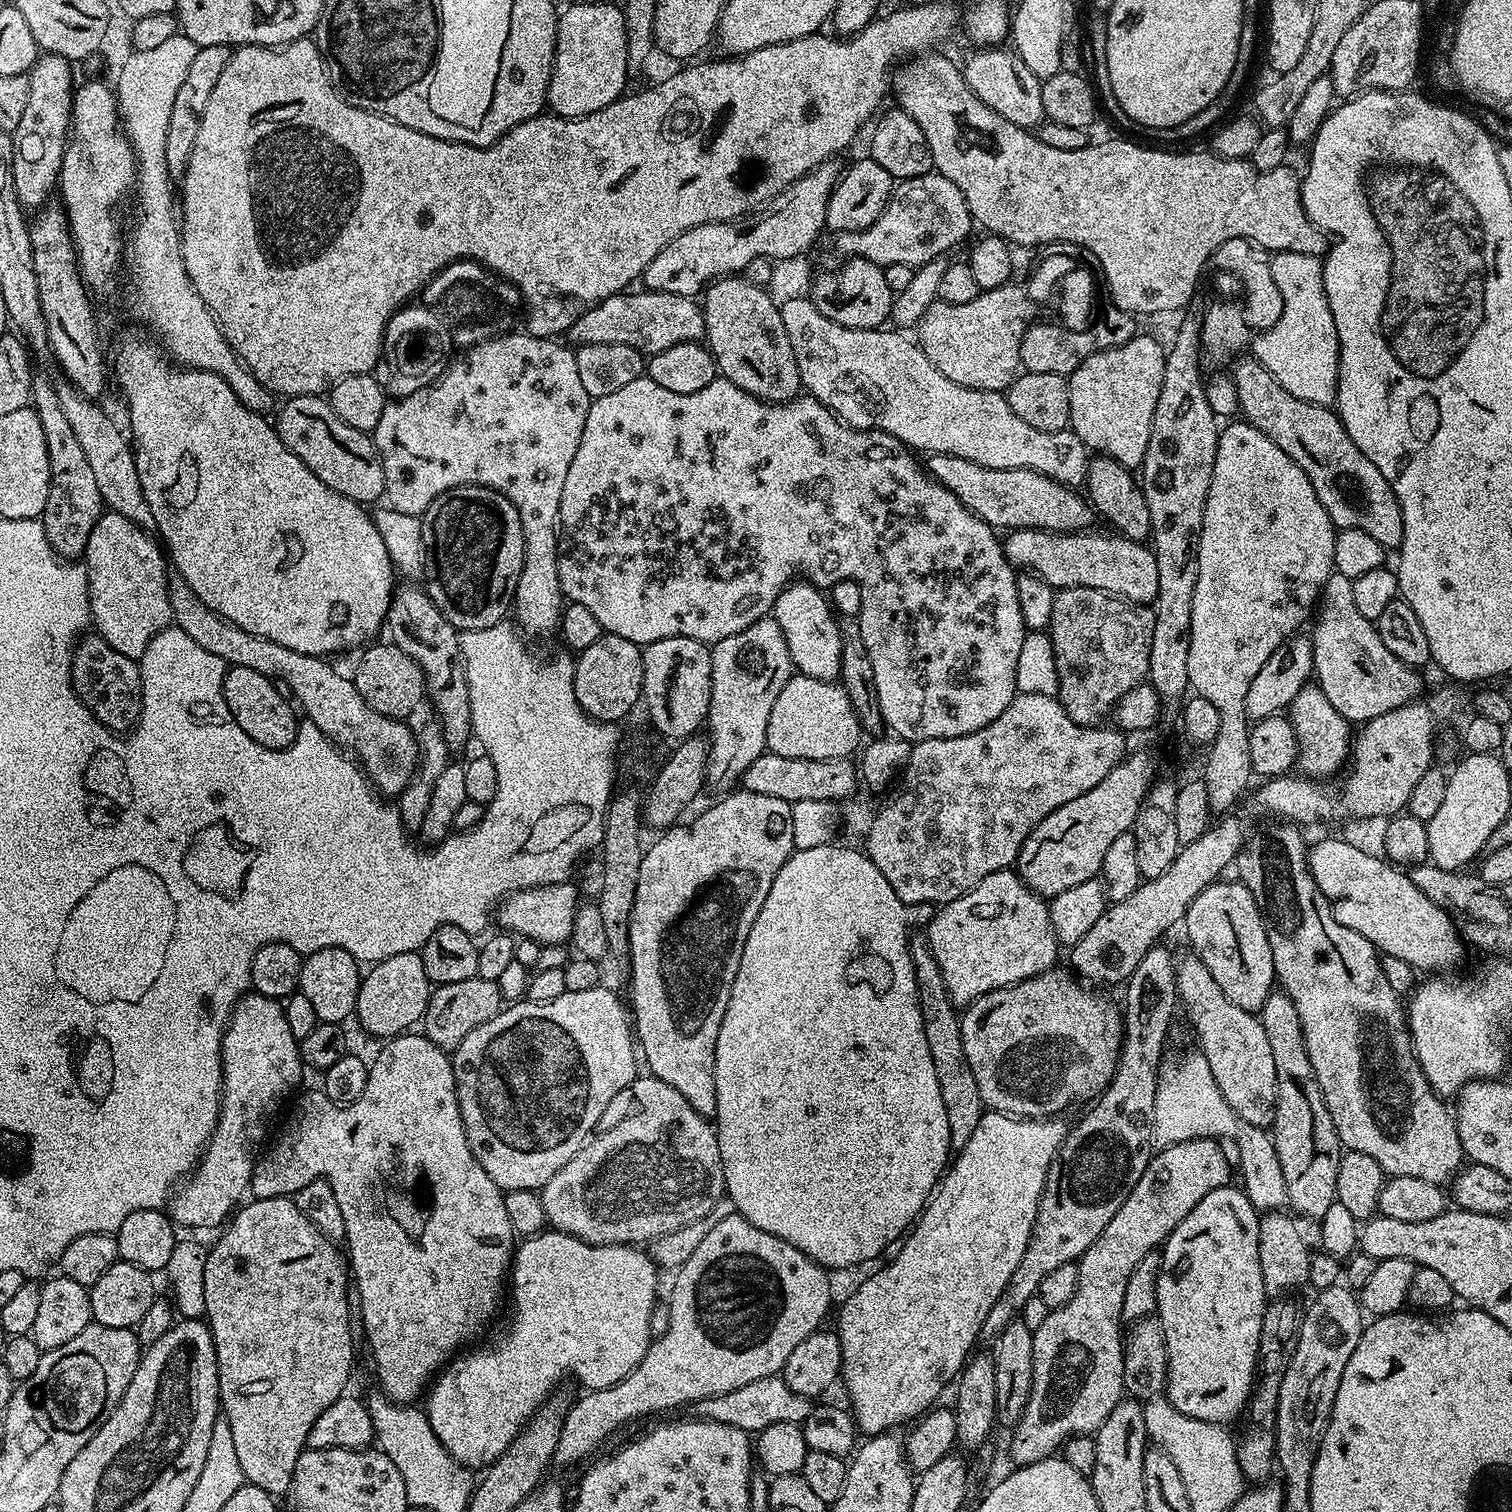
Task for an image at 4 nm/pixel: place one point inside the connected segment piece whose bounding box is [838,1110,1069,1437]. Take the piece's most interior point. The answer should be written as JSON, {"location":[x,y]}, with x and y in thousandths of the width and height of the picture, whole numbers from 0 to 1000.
{"location":[600,880]}

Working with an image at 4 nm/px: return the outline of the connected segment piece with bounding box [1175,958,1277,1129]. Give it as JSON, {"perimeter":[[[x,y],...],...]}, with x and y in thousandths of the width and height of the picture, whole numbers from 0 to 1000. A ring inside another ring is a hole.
{"perimeter":[[[788,634],[777,638],[778,657],[781,665],[786,666],[786,673],[794,687],[793,695],[796,696],[798,702],[800,702],[800,710],[803,710],[803,716],[806,716],[806,721],[808,721],[808,726],[813,729],[813,731],[821,740],[829,745],[838,747],[844,740],[845,711],[843,707],[843,697],[840,697],[840,687],[837,687],[837,681],[835,679],[833,671],[821,668],[821,665],[816,665],[808,657],[806,649],[798,642],[794,634]]]}

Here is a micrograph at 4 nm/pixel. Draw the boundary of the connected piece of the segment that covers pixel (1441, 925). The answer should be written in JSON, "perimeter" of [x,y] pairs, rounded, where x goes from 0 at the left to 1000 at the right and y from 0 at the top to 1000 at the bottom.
{"perimeter":[[[873,556],[867,559],[865,572],[869,583],[872,583],[880,597],[882,607],[885,607],[888,612],[898,615],[898,618],[915,632],[927,634],[927,636],[933,636],[933,639],[940,644],[955,644],[960,642],[958,640],[968,634],[970,628],[963,609],[935,586],[931,576],[911,566],[889,556]]]}

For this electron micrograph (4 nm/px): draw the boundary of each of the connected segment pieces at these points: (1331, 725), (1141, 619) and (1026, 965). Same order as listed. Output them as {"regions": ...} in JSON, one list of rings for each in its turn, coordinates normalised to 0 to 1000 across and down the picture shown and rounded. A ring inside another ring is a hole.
{"regions":[[[[864,454],[857,460],[853,466],[853,476],[860,494],[857,505],[863,514],[877,515],[874,513],[881,513],[883,514],[892,505],[896,493],[895,479],[880,466],[872,454]]],[[[702,389],[698,392],[697,396],[697,403],[696,404],[696,412],[694,413],[694,420],[696,421],[696,427],[697,427],[697,435],[700,440],[700,462],[701,466],[705,470],[705,472],[708,472],[708,475],[710,478],[713,478],[717,481],[724,481],[729,479],[730,476],[733,476],[734,472],[741,465],[741,462],[753,453],[757,452],[759,446],[759,441],[761,440],[761,425],[763,422],[763,411],[765,411],[765,405],[761,401],[750,399],[748,400],[745,397],[741,397],[739,394],[733,394],[731,392],[727,392],[723,389]]],[[[669,575],[652,578],[647,586],[624,599],[613,612],[612,618],[615,628],[618,628],[618,634],[623,642],[627,658],[633,665],[640,665],[659,653],[667,653],[675,648],[694,642],[698,638],[696,637],[698,632],[702,629],[696,614],[691,593],[682,590]]]]}

